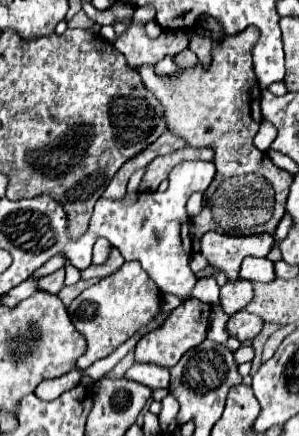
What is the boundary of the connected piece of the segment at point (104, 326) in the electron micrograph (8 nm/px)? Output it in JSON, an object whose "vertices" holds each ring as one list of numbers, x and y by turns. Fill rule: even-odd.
{"vertices":[[137,261,123,263,123,267,117,273,85,289,67,307,67,313,75,329,79,329,81,335,87,339,87,351,77,359,77,369,85,371,91,363,111,355,111,351,115,351,119,343,125,343,139,327,147,325,159,313,159,305,161,291]]}

